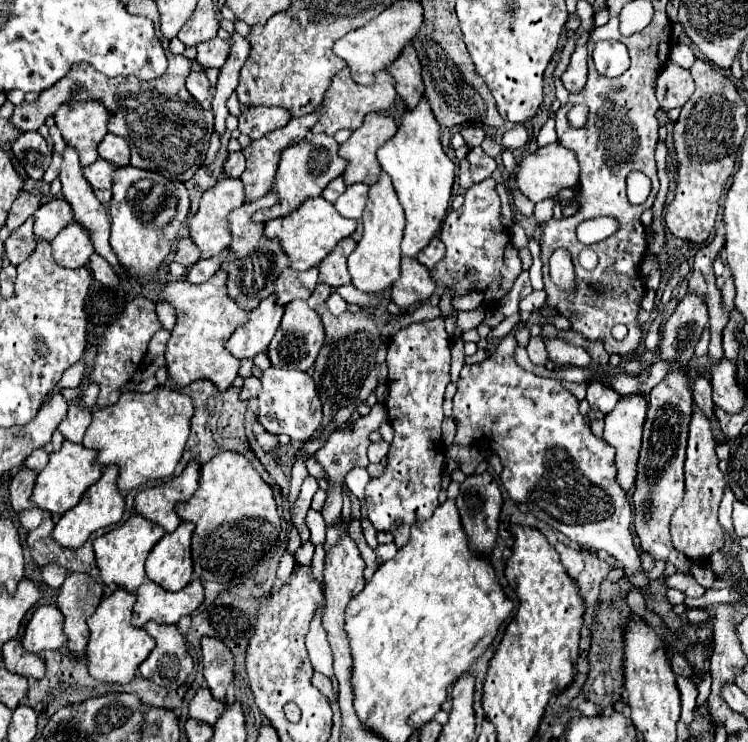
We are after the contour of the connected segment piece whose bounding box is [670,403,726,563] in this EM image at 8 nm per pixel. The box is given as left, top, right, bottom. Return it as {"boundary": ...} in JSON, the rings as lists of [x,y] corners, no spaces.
{"boundary":[[[694,403],[692,419],[690,419],[690,433],[688,433],[688,449],[686,449],[686,495],[678,509],[672,515],[672,541],[678,551],[682,551],[690,561],[708,563],[710,555],[714,551],[720,551],[726,543],[724,529],[718,523],[718,505],[722,501],[722,493],[726,487],[724,473],[718,469],[718,457],[716,457],[716,441],[710,429],[708,417],[700,411],[700,407]]]}

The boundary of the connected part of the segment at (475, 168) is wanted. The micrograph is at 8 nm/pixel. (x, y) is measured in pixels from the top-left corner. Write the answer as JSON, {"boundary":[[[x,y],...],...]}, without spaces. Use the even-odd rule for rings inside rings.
{"boundary":[[[476,147],[468,153],[468,161],[470,161],[470,173],[472,173],[472,181],[484,181],[486,177],[490,177],[496,171],[496,161],[484,153],[482,147]]]}

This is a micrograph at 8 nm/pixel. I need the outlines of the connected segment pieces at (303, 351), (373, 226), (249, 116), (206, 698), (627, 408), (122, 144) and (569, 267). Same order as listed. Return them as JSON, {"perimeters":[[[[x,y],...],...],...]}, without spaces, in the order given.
{"perimeters":[[[[296,299],[286,305],[282,323],[268,347],[268,357],[270,357],[272,365],[276,365],[276,367],[308,371],[314,367],[314,361],[318,357],[322,343],[324,343],[324,325],[320,321],[320,315],[314,309],[310,309],[306,301]]],[[[382,171],[380,181],[370,185],[368,203],[362,215],[364,235],[358,247],[348,257],[348,271],[352,277],[352,285],[362,293],[382,293],[390,289],[394,281],[400,279],[400,243],[404,235],[404,209],[396,197],[390,177]]],[[[250,107],[248,111],[242,111],[238,119],[240,133],[252,139],[260,139],[274,129],[282,129],[292,119],[292,113],[280,107]]],[[[200,687],[196,697],[190,701],[190,717],[192,719],[214,725],[214,721],[218,721],[222,713],[224,713],[224,703],[216,701],[208,687]]],[[[636,395],[628,401],[618,403],[606,415],[604,441],[608,441],[616,449],[616,467],[618,467],[616,481],[628,495],[634,489],[636,463],[638,463],[638,451],[640,451],[642,425],[646,419],[646,407],[648,407],[646,399],[642,395]]],[[[108,133],[108,135],[102,139],[102,143],[100,143],[100,147],[98,147],[98,153],[100,153],[102,159],[112,161],[112,163],[118,165],[118,167],[130,165],[130,147],[128,147],[128,143],[126,143],[122,137],[118,137],[118,135]]],[[[556,249],[550,257],[550,277],[562,291],[574,291],[574,265],[570,259],[570,253],[566,249]]]]}

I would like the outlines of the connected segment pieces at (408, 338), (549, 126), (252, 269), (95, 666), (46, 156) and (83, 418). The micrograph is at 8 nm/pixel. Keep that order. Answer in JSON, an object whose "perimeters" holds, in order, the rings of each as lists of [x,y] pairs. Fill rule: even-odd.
{"perimeters":[[[[444,319],[420,321],[412,323],[406,329],[400,329],[390,345],[388,345],[388,387],[390,395],[386,401],[390,425],[394,427],[394,441],[388,451],[388,467],[382,477],[370,479],[366,485],[366,501],[368,501],[368,519],[374,527],[388,527],[394,533],[394,541],[398,547],[404,547],[410,535],[410,527],[416,521],[432,517],[434,509],[438,507],[438,493],[444,469],[444,443],[440,437],[440,425],[444,419],[442,403],[444,403],[444,389],[450,383],[450,343],[444,331]]],[[[551,117],[548,118],[537,137],[539,147],[546,146],[557,141],[557,133],[555,128],[555,120]]],[[[270,191],[268,195],[256,201],[248,201],[240,205],[228,215],[234,241],[230,245],[230,255],[222,263],[222,269],[228,271],[228,295],[248,309],[254,309],[264,297],[274,293],[276,277],[284,271],[284,267],[288,267],[288,255],[284,255],[284,249],[280,249],[280,241],[272,241],[264,237],[264,223],[252,221],[252,213],[256,213],[262,207],[272,207],[274,201],[276,201],[276,193]]],[[[118,587],[116,591],[112,591],[100,601],[98,609],[88,619],[88,627],[90,627],[90,639],[86,647],[86,655],[90,661],[88,669],[90,669],[90,675],[98,681],[120,683],[120,685],[128,683],[134,677],[138,665],[150,655],[150,651],[156,645],[154,637],[150,637],[146,629],[132,625],[134,601],[136,601],[134,593],[126,591],[124,587]]],[[[26,131],[12,143],[12,153],[18,157],[22,167],[32,179],[42,179],[48,169],[52,155],[46,139],[38,131]]],[[[70,403],[68,409],[68,417],[58,425],[58,429],[62,431],[62,435],[72,441],[72,443],[80,443],[84,439],[84,433],[88,429],[92,421],[92,411],[82,407],[80,403]]]]}

